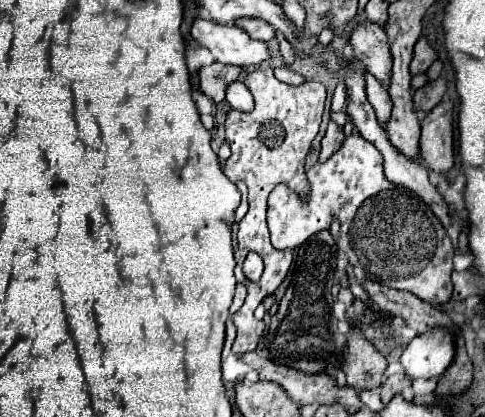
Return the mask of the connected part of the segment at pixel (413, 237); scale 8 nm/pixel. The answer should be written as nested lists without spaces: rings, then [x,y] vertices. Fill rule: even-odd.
[[[353,130],[351,136],[347,136],[337,152],[331,154],[329,160],[317,162],[309,172],[307,180],[311,180],[311,198],[307,202],[301,202],[295,192],[291,192],[287,186],[279,184],[271,196],[269,196],[269,210],[267,210],[267,224],[271,232],[271,244],[277,250],[283,248],[295,248],[301,246],[307,238],[311,238],[315,232],[327,230],[333,222],[333,218],[341,224],[341,250],[347,252],[349,262],[355,270],[355,276],[359,280],[375,280],[383,286],[393,286],[397,290],[409,290],[417,298],[425,302],[439,302],[445,304],[451,300],[453,284],[451,284],[451,272],[453,272],[453,242],[447,236],[441,222],[435,218],[427,204],[417,202],[417,196],[385,178],[383,172],[383,156],[379,156],[379,150],[363,140],[359,132]]]

